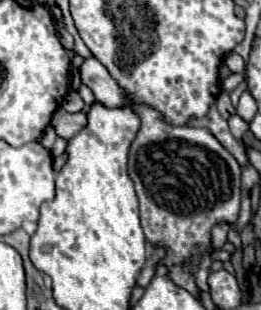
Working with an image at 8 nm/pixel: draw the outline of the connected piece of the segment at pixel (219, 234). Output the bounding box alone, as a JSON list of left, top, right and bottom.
[212,223,230,249]

